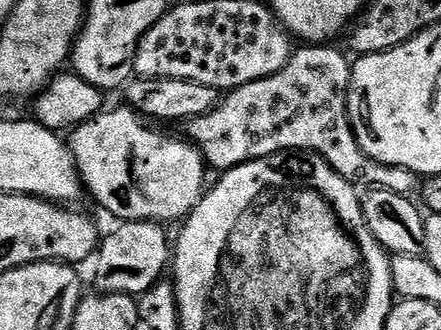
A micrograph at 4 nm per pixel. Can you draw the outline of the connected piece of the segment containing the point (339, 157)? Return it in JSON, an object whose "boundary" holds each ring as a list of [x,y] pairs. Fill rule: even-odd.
{"boundary":[[[307,44],[296,49],[291,59],[281,68],[281,72],[273,72],[273,76],[265,76],[261,80],[253,80],[253,84],[241,84],[241,88],[228,90],[219,99],[219,103],[209,112],[190,119],[186,123],[186,137],[191,145],[199,149],[203,161],[218,172],[232,170],[253,160],[268,158],[274,154],[285,154],[296,150],[304,150],[306,154],[321,156],[346,182],[356,188],[374,188],[388,190],[408,196],[416,193],[420,185],[420,175],[409,172],[409,168],[397,168],[389,164],[381,164],[367,157],[361,148],[357,136],[351,127],[347,111],[347,89],[351,83],[352,63],[331,44]]]}

